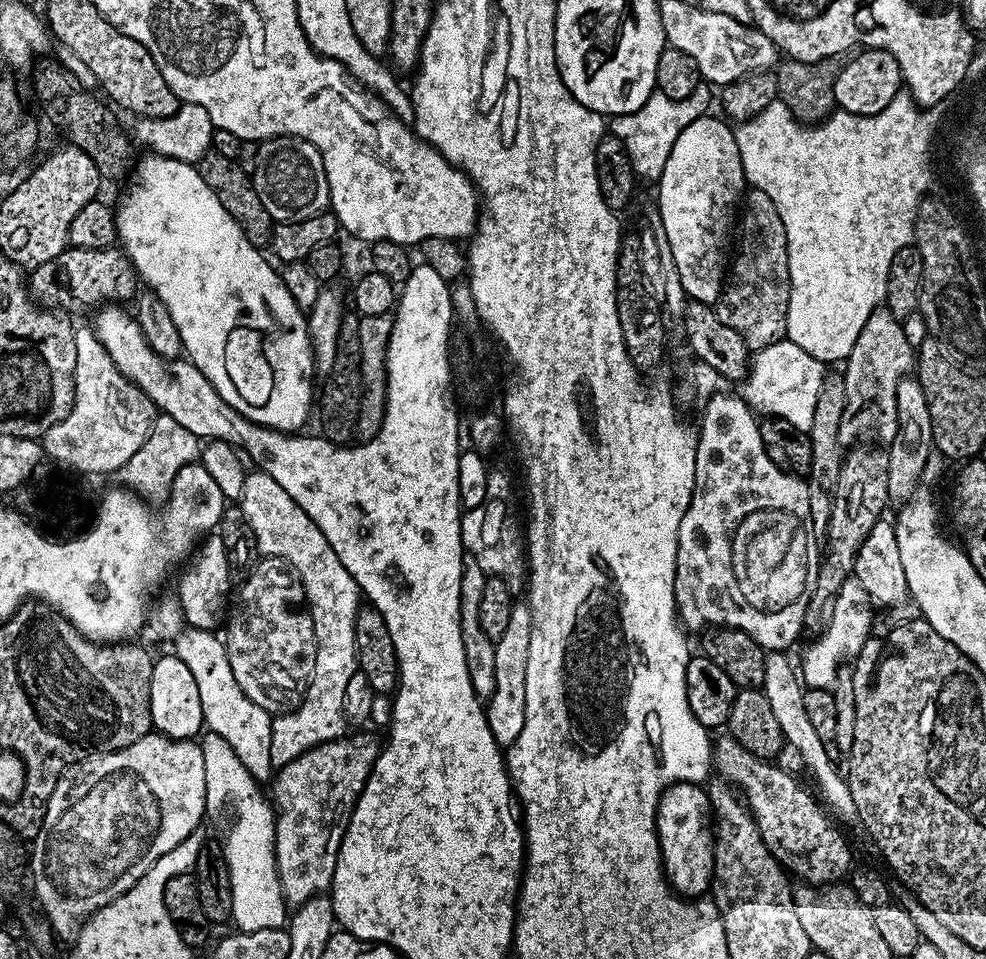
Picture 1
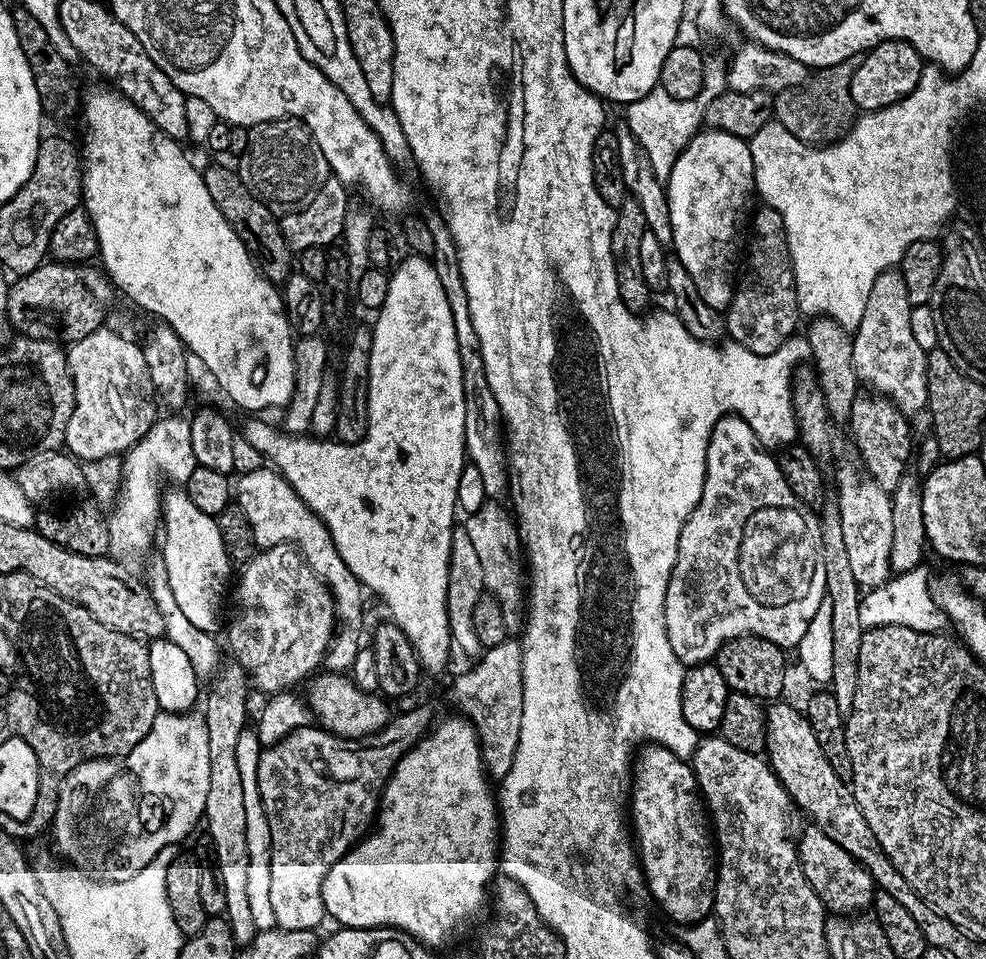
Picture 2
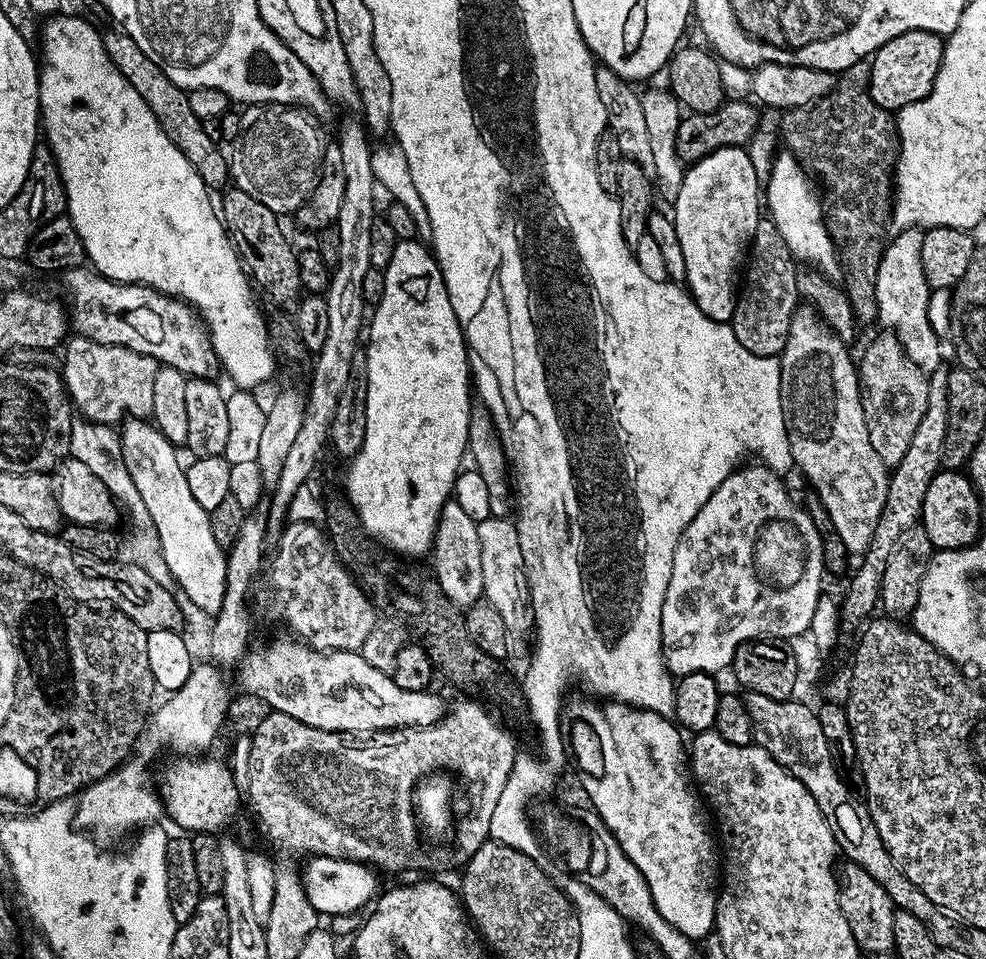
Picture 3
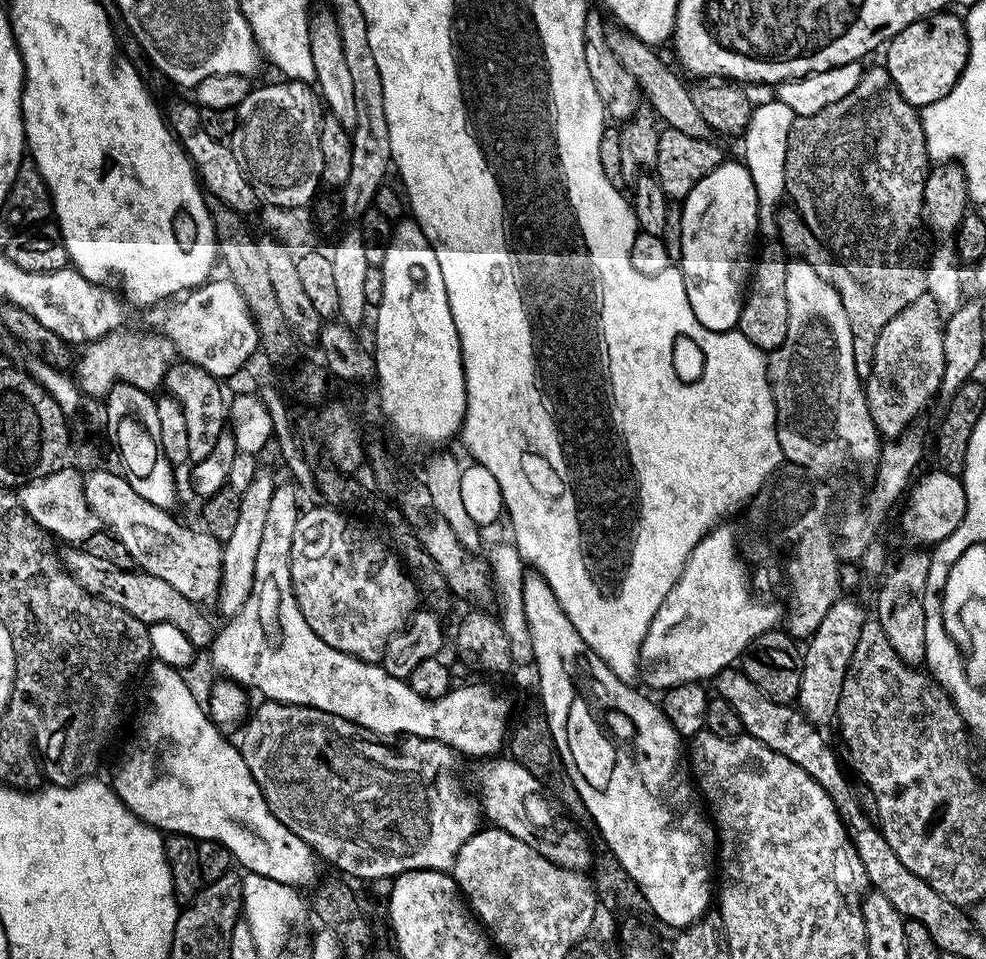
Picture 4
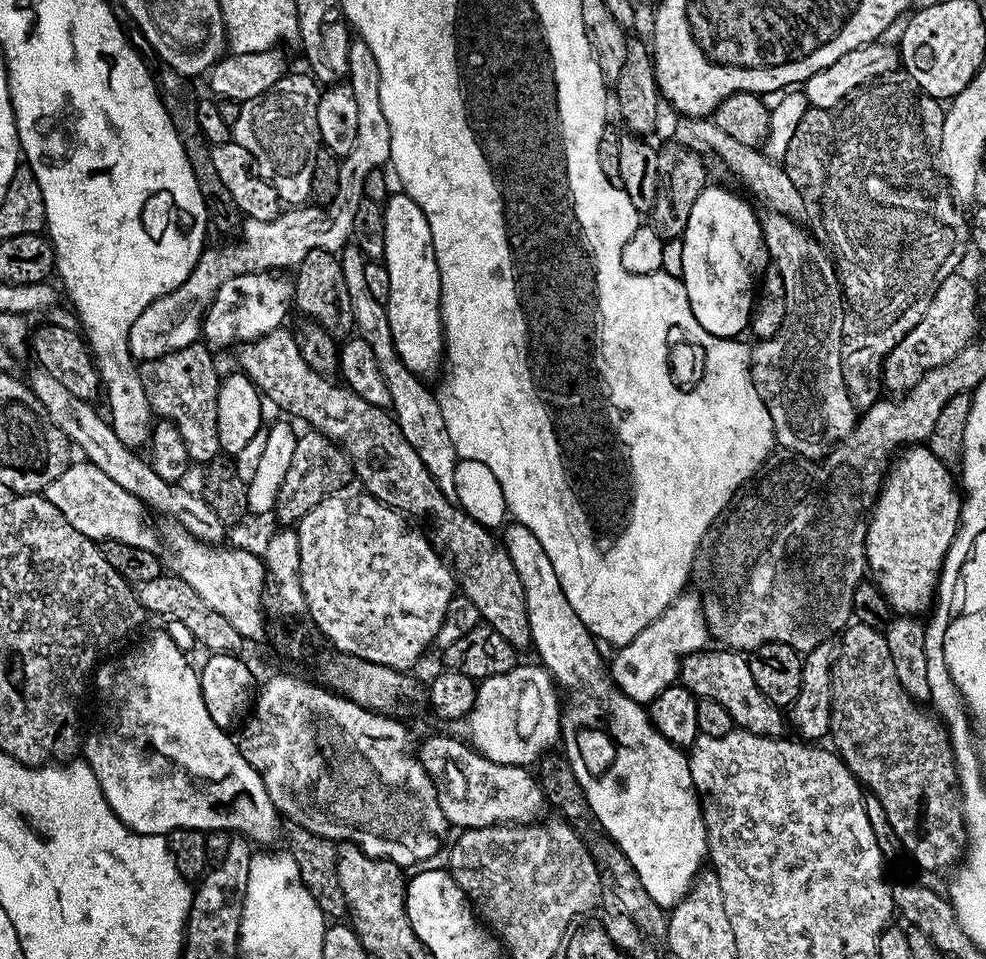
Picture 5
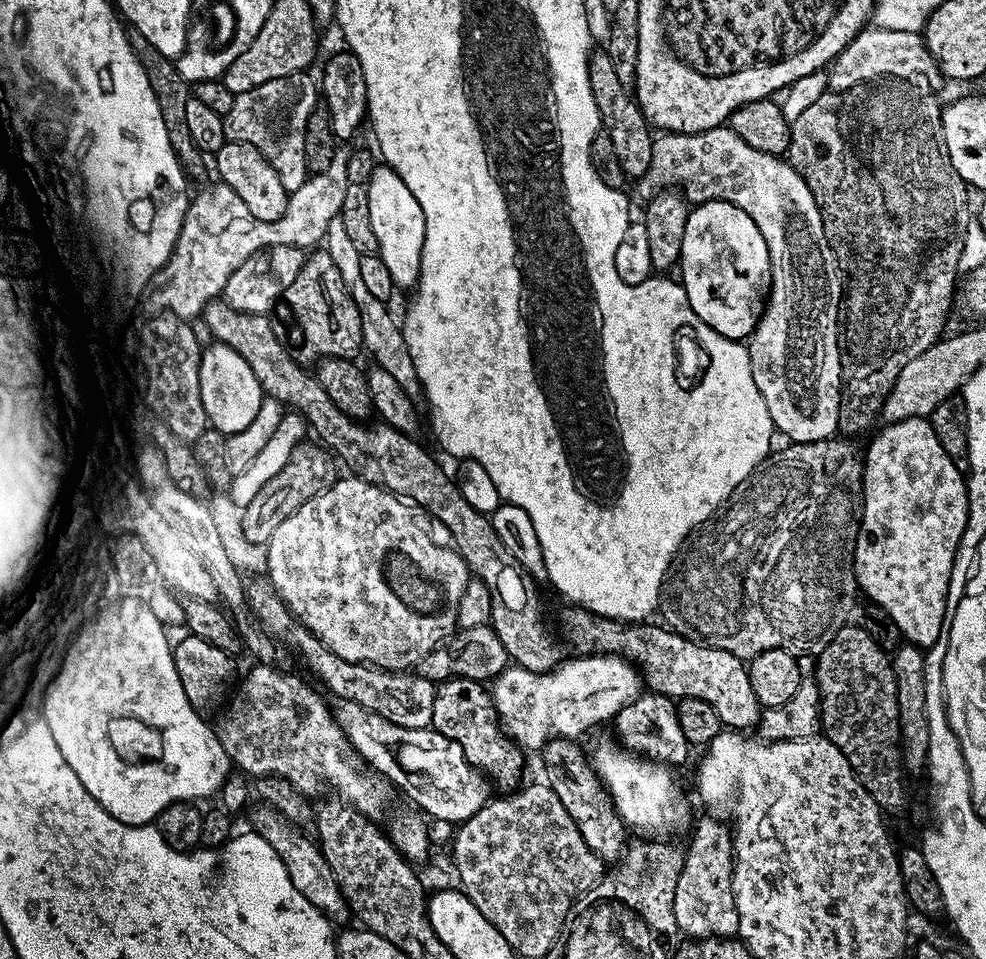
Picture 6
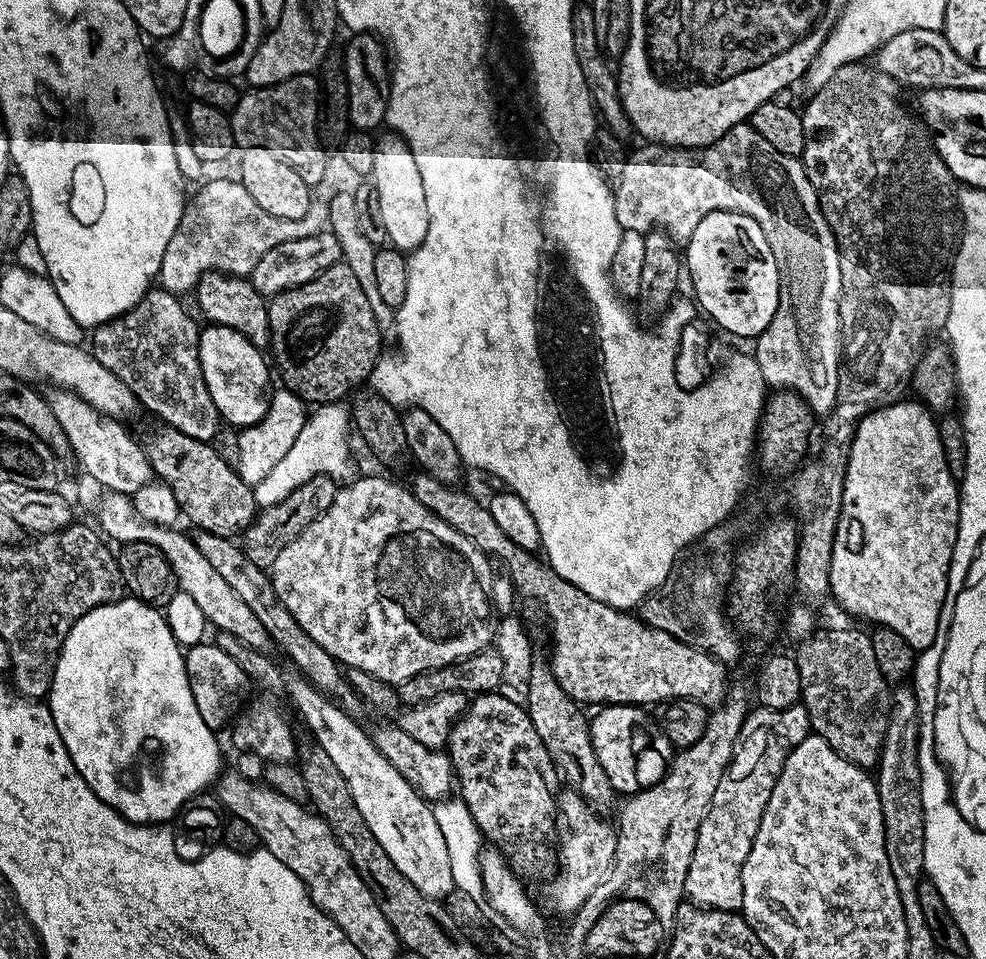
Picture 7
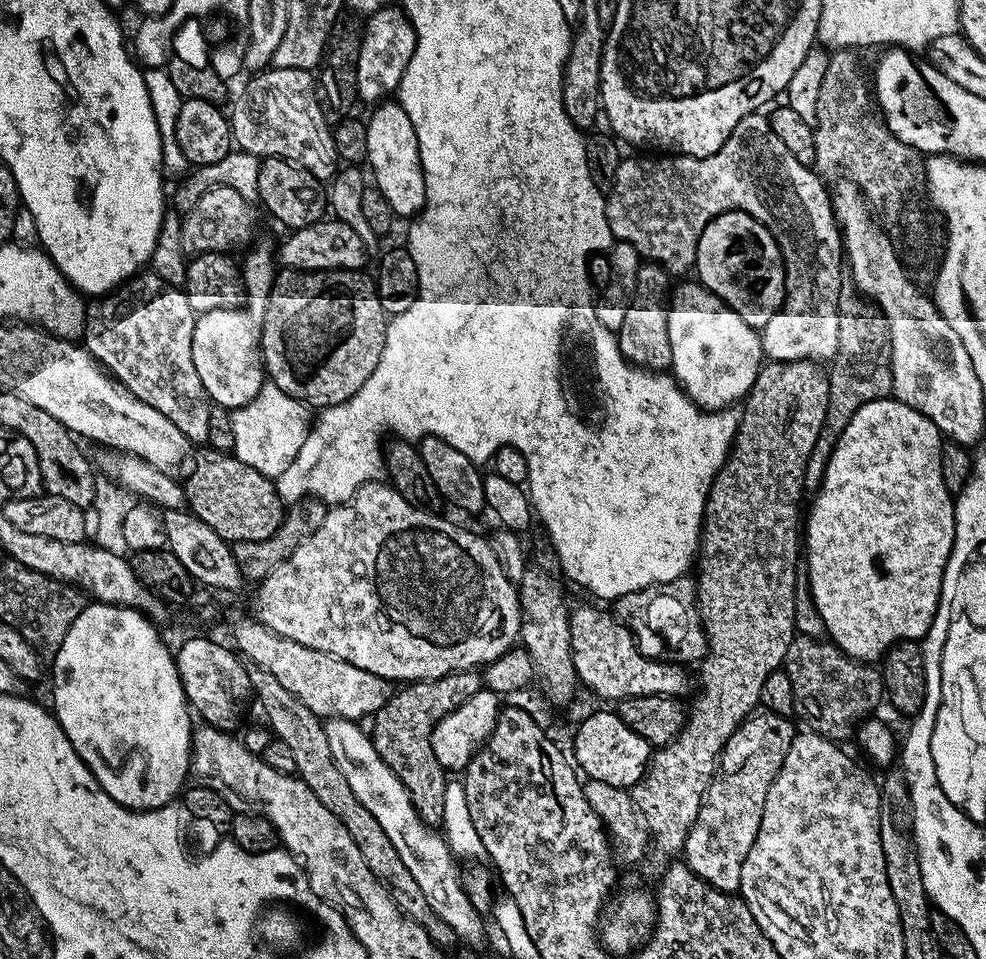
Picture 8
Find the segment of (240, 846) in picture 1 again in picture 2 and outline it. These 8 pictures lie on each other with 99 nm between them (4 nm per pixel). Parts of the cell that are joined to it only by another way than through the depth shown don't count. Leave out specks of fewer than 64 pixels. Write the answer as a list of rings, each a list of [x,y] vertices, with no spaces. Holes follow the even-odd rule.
[[[245,730],[238,738],[237,761],[238,772],[242,779],[242,792],[245,799],[246,813],[246,844],[250,860],[246,894],[249,897],[250,911],[253,913],[254,924],[257,931],[271,931],[275,927],[274,910],[270,899],[270,862],[272,861],[272,843],[270,842],[269,820],[265,816],[262,806],[260,791],[257,788],[257,764],[262,751],[260,739],[255,731]]]

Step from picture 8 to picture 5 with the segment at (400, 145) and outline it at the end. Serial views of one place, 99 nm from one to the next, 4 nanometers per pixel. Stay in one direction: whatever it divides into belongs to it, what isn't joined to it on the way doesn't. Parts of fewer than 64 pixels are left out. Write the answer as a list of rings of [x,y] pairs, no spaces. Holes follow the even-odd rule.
[[[403,190],[397,191],[397,196],[389,195],[382,207],[386,222],[386,250],[382,263],[390,274],[390,298],[386,302],[386,307],[392,336],[408,368],[417,376],[428,378],[431,372],[442,368],[442,361],[446,356],[444,319],[440,317],[440,271],[432,245],[430,222],[426,222],[426,214],[418,206],[418,202],[414,202]]]

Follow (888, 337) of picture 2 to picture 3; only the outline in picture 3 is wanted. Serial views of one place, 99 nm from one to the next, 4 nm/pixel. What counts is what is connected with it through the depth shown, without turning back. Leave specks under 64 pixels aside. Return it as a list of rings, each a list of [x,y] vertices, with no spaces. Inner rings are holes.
[[[921,232],[916,236],[916,244],[912,244],[912,240],[908,240],[908,244],[900,244],[894,235],[887,241],[880,258],[880,268],[876,271],[876,310],[878,324],[884,327],[881,329],[894,330],[896,339],[904,345],[904,355],[918,367],[932,370],[940,360],[940,344],[936,341],[938,332],[932,328],[928,316],[920,316],[920,308],[924,308],[924,288],[912,288],[912,284],[928,283],[922,270],[922,254],[912,256],[912,248],[922,250],[923,238],[924,232]],[[912,292],[920,292],[920,296],[912,296]]]

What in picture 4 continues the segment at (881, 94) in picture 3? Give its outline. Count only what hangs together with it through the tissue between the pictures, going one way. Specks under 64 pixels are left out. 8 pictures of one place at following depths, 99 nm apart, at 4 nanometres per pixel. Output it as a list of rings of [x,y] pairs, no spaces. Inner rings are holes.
[[[952,10],[933,12],[932,15],[915,20],[906,30],[899,32],[888,41],[886,67],[896,89],[917,110],[922,110],[930,102],[938,102],[958,82],[968,61],[968,35],[963,19]]]

